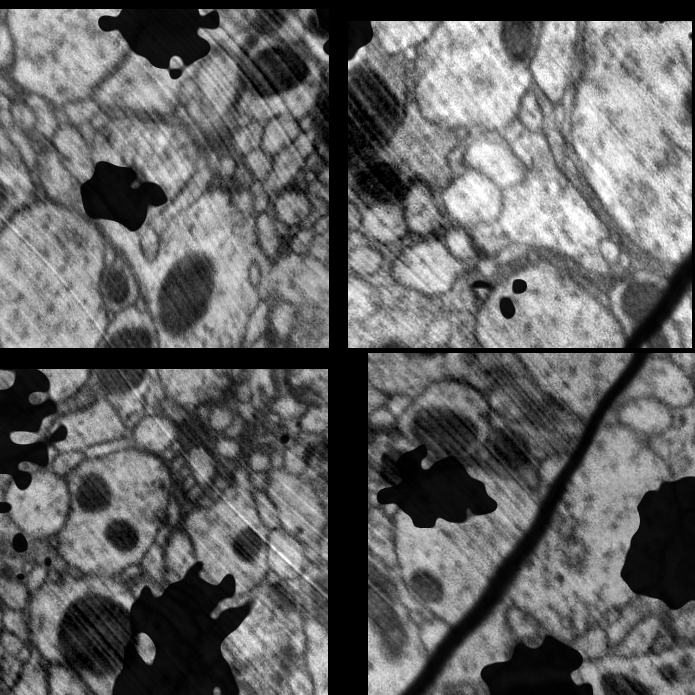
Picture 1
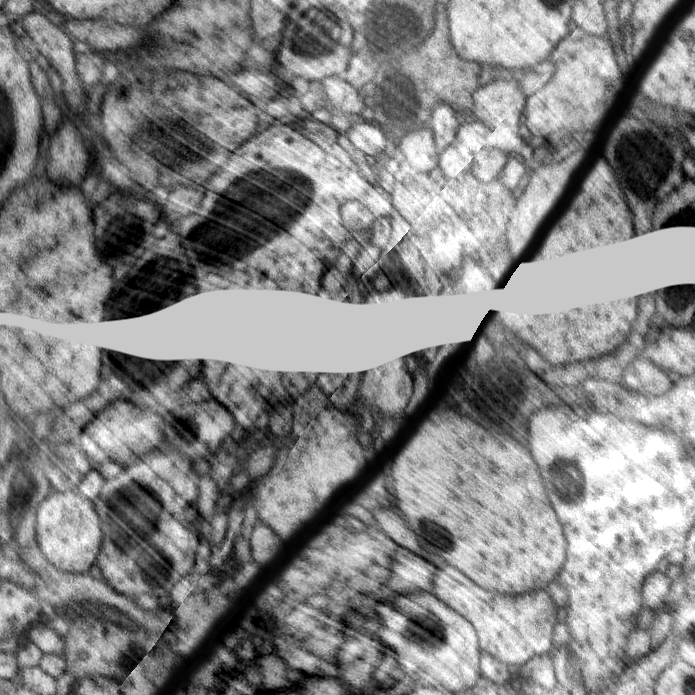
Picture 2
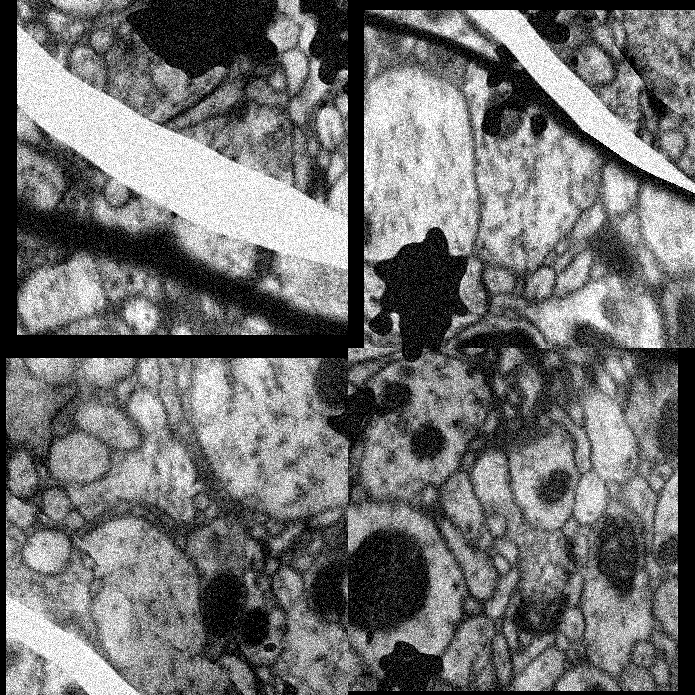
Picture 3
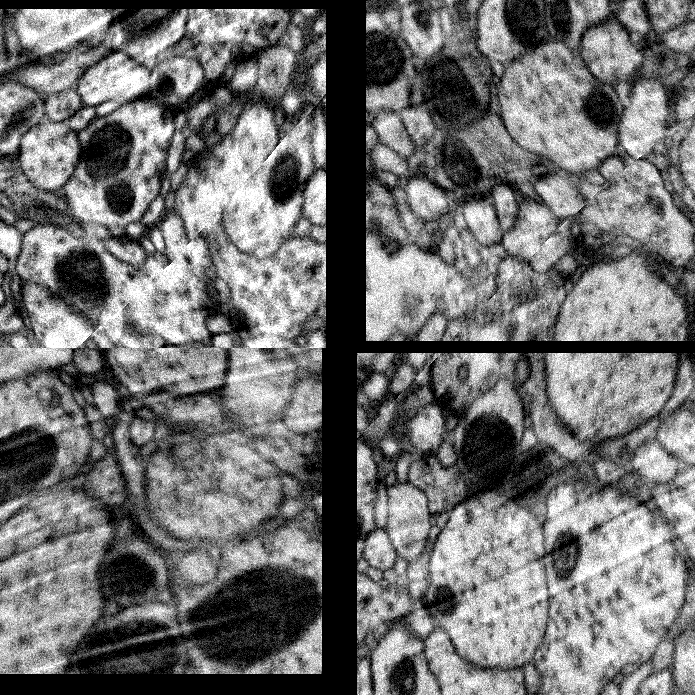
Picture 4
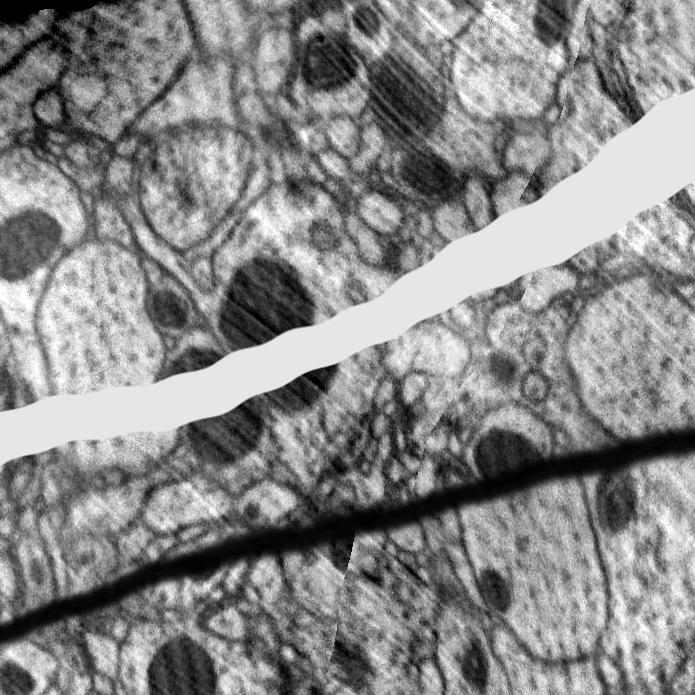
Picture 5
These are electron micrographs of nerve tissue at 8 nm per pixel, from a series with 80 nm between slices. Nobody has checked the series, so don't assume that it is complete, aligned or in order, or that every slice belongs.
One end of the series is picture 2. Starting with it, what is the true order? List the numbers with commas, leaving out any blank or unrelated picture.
2, 4, 5, 1, 3

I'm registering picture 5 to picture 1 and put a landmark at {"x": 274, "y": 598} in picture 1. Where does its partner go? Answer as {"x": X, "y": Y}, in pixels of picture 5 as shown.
{"x": 397, "y": 575}

